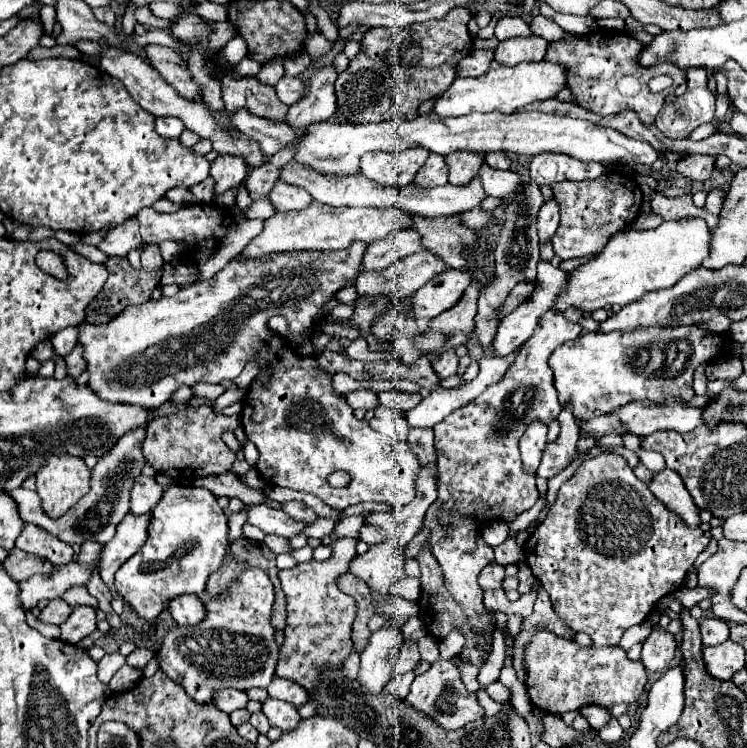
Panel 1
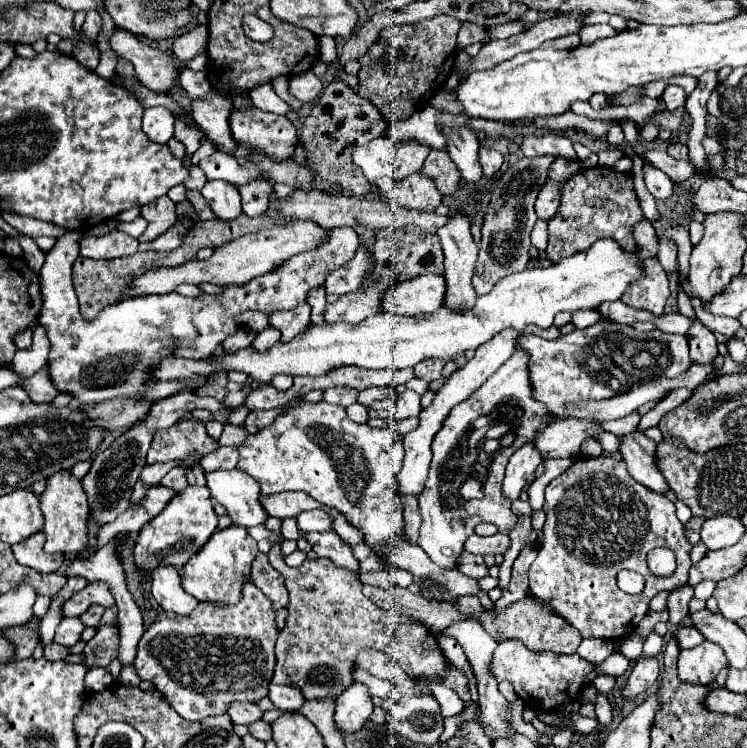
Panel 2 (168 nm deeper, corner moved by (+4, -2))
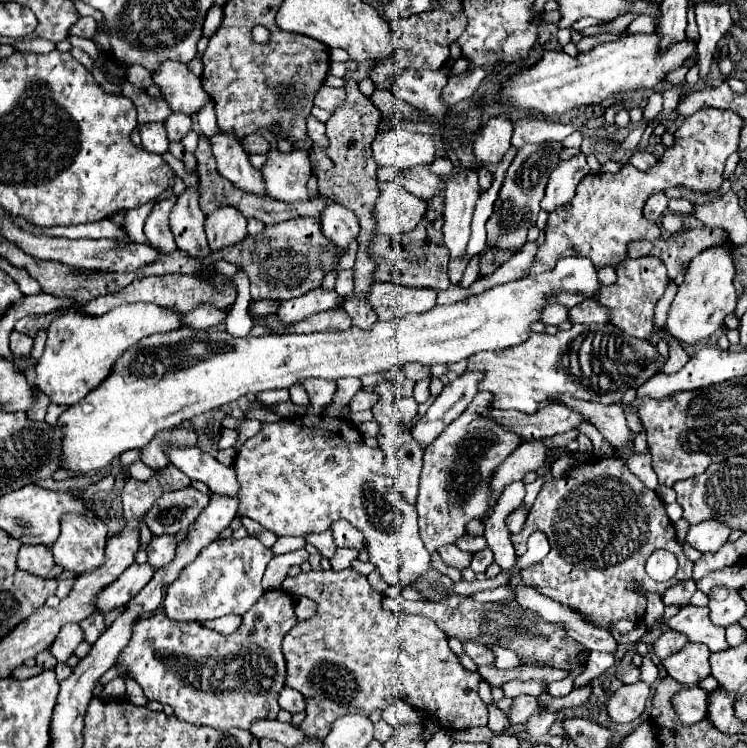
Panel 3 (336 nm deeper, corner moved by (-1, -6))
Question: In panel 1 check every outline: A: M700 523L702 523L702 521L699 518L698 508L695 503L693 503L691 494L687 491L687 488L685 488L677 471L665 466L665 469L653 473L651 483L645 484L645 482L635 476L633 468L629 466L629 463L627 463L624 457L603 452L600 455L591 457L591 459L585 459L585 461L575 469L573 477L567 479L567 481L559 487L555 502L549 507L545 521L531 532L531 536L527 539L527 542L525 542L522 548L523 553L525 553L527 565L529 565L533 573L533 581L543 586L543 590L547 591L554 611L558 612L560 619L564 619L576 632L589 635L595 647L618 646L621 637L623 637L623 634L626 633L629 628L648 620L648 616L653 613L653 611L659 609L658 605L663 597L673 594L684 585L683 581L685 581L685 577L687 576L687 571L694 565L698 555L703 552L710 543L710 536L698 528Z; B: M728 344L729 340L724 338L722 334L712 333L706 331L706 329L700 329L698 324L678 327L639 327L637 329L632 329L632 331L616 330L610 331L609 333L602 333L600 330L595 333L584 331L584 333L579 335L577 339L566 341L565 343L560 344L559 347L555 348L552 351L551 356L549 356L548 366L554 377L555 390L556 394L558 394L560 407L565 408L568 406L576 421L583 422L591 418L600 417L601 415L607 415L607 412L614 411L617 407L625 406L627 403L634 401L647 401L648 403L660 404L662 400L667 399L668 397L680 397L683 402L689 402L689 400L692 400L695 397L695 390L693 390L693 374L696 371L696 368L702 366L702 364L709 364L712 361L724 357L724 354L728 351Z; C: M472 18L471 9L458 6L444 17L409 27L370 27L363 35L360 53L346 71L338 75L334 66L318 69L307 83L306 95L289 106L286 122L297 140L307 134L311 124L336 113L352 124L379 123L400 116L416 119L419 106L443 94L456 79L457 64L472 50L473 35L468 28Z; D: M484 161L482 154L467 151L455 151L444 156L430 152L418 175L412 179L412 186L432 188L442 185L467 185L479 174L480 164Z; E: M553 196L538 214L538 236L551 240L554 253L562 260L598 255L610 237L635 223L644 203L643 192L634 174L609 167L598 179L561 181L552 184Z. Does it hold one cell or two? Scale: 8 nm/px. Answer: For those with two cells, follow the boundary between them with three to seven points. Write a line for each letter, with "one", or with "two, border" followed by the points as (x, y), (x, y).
A: two, border (648, 484), (647, 487), (650, 492), (664, 506), (674, 510), (686, 524), (697, 528)
B: one
C: two, border (338, 75), (334, 82), (335, 110), (337, 112)
D: two, border (444, 156), (443, 161), (447, 168), (448, 183)
E: two, border (554, 198), (559, 209), (559, 222), (549, 239)

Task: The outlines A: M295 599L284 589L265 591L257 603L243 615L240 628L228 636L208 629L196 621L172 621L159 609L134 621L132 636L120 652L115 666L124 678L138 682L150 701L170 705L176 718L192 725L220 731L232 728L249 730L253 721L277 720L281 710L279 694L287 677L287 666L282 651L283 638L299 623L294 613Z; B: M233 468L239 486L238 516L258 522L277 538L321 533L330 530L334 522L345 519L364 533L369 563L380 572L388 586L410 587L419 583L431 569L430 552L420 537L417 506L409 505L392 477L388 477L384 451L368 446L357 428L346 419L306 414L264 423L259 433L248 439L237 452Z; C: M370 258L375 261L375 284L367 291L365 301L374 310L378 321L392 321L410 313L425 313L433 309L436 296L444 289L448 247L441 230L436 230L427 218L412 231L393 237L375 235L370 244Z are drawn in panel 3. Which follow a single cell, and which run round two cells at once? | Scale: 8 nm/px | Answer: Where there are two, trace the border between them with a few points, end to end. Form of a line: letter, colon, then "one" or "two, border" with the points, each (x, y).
A: one
B: one
C: two, border (375, 281), (388, 281), (403, 286), (429, 287), (437, 291)

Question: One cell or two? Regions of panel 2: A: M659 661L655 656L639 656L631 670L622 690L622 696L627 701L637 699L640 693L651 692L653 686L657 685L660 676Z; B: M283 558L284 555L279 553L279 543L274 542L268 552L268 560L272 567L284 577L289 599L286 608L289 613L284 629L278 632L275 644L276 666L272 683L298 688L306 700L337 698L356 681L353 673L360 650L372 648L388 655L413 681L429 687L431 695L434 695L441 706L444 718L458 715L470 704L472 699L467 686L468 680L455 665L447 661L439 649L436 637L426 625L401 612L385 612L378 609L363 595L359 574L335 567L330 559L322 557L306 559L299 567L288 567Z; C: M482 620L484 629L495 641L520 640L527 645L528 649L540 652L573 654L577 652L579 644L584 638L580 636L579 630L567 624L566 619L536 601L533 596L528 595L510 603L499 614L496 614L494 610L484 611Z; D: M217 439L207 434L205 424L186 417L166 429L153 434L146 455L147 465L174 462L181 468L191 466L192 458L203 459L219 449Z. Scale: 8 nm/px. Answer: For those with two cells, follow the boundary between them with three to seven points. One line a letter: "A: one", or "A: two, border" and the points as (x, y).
A: one
B: two, border (413, 679), (417, 676), (427, 676), (443, 682), (466, 705)
C: one
D: one

